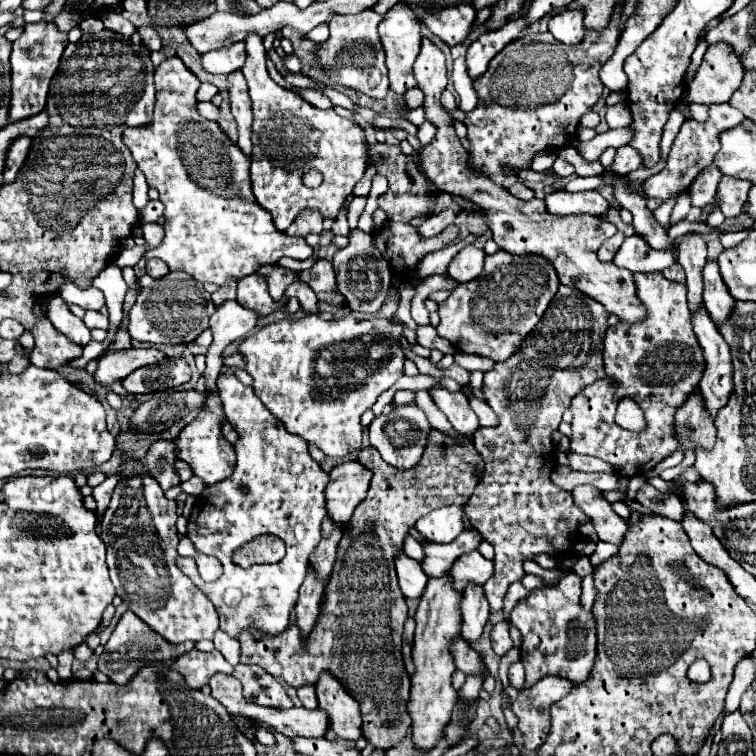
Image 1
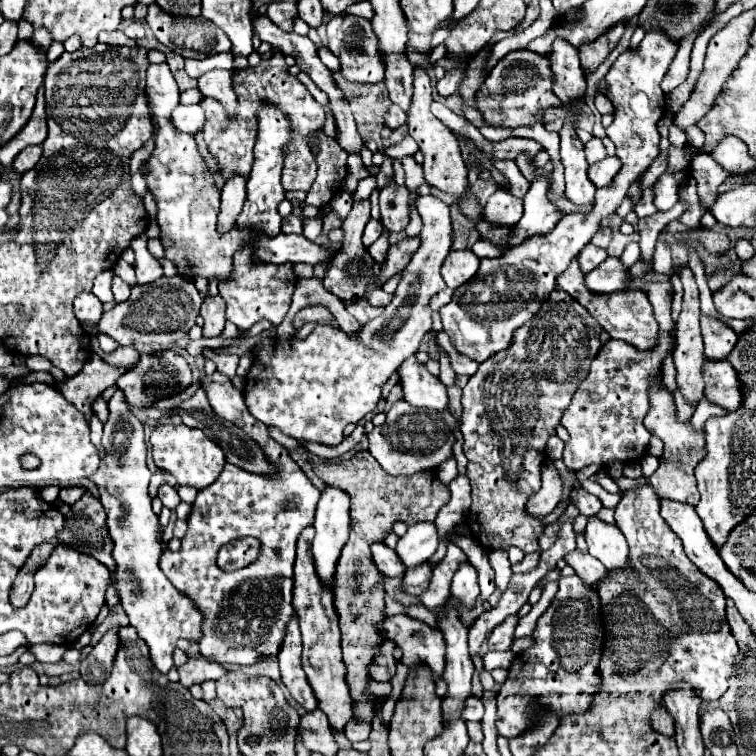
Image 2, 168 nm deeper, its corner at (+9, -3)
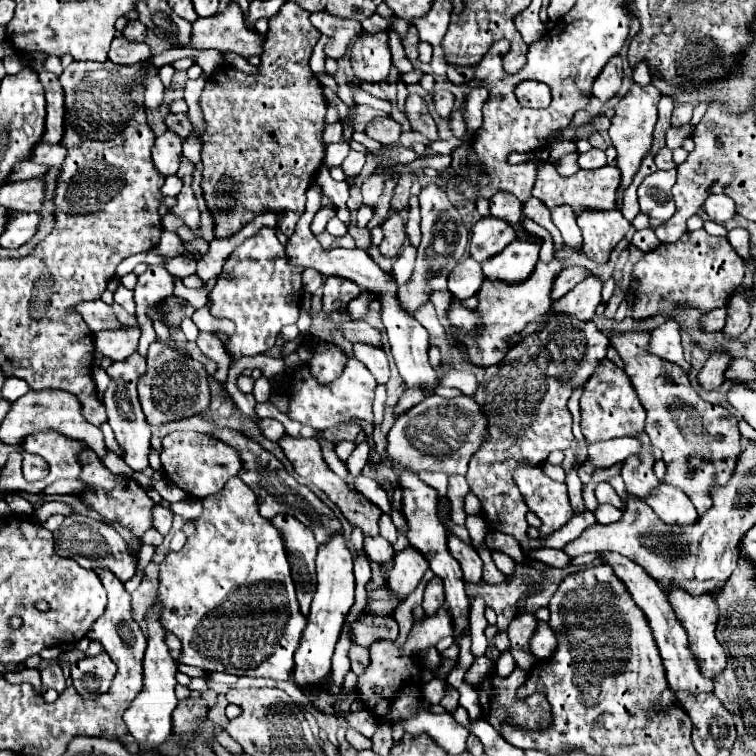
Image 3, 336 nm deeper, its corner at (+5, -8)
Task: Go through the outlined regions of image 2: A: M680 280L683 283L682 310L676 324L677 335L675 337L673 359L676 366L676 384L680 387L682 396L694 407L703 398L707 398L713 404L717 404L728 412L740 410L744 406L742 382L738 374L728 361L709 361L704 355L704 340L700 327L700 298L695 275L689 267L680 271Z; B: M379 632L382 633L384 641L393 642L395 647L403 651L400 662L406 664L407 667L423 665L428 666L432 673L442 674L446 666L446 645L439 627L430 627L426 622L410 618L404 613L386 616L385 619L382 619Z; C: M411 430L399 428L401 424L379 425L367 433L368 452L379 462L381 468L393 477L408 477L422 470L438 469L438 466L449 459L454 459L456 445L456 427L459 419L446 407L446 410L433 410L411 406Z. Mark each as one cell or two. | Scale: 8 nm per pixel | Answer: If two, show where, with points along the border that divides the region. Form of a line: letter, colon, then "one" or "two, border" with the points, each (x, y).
A: two, border (705, 358), (702, 369), (704, 395)
B: one
C: one

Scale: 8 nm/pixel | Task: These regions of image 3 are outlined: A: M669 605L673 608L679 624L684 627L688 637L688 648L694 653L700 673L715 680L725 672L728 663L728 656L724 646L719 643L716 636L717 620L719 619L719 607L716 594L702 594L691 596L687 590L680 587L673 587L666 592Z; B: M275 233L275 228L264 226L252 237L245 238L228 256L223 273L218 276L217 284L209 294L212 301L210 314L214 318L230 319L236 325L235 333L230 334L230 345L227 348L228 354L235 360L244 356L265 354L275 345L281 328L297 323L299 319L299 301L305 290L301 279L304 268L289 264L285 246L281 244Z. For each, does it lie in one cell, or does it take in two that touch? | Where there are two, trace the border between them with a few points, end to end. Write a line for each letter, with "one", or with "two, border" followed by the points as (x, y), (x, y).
A: one
B: one

